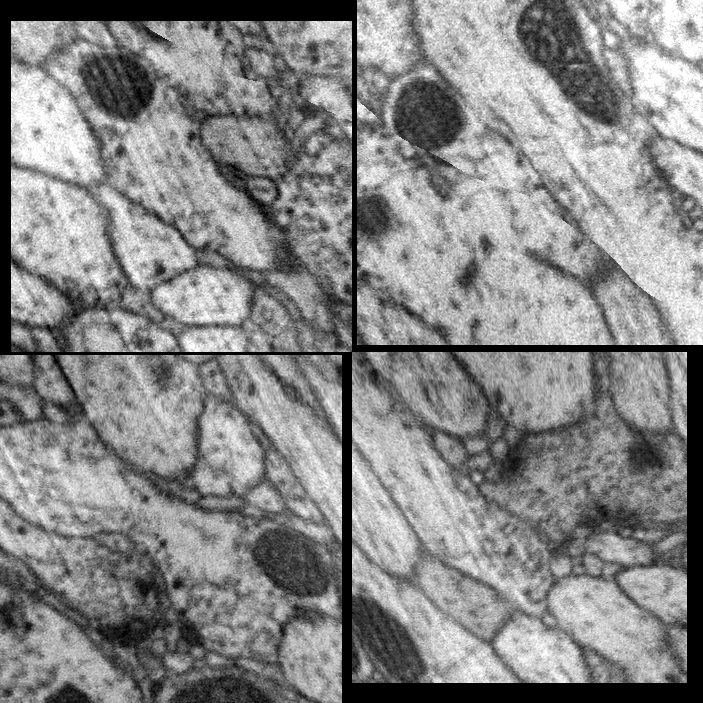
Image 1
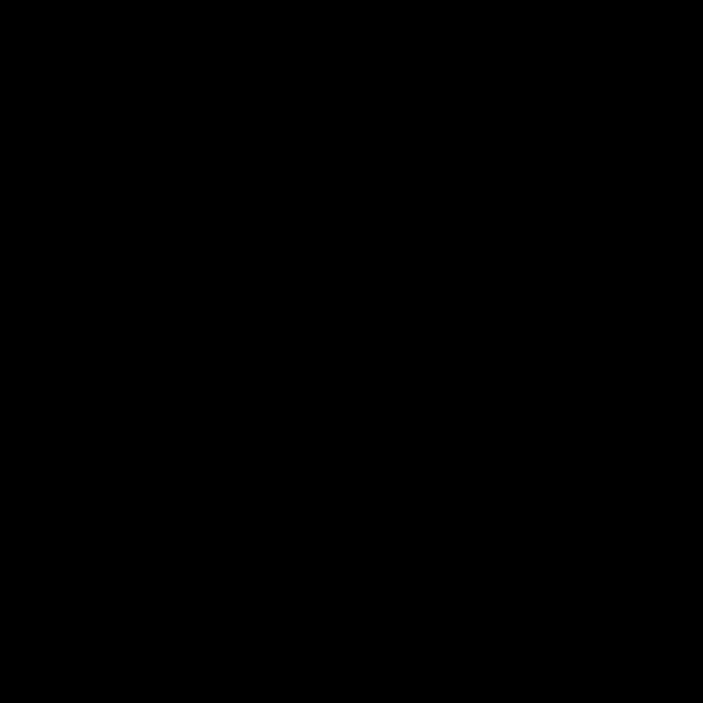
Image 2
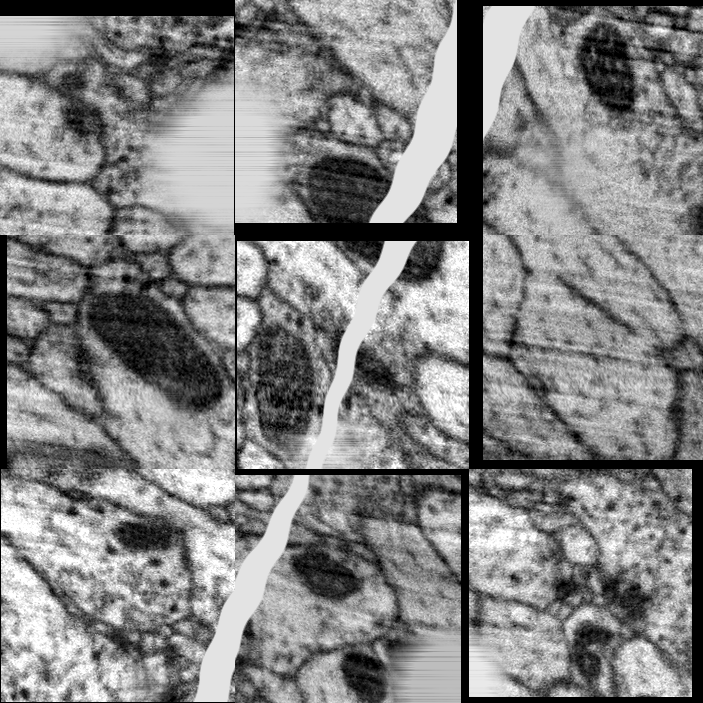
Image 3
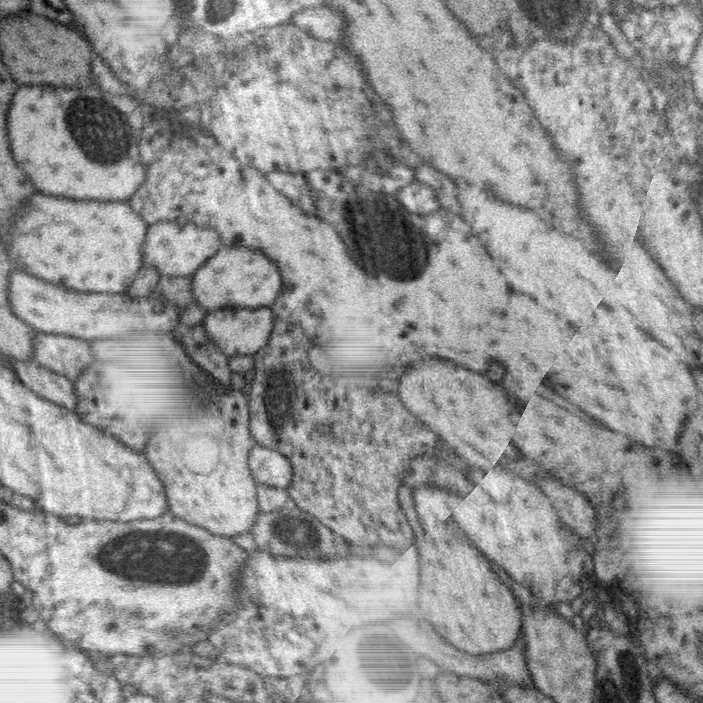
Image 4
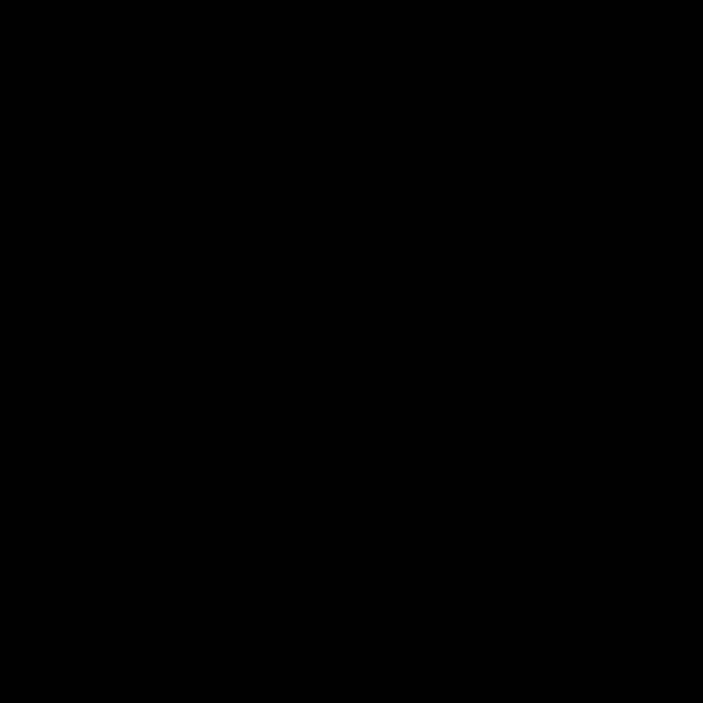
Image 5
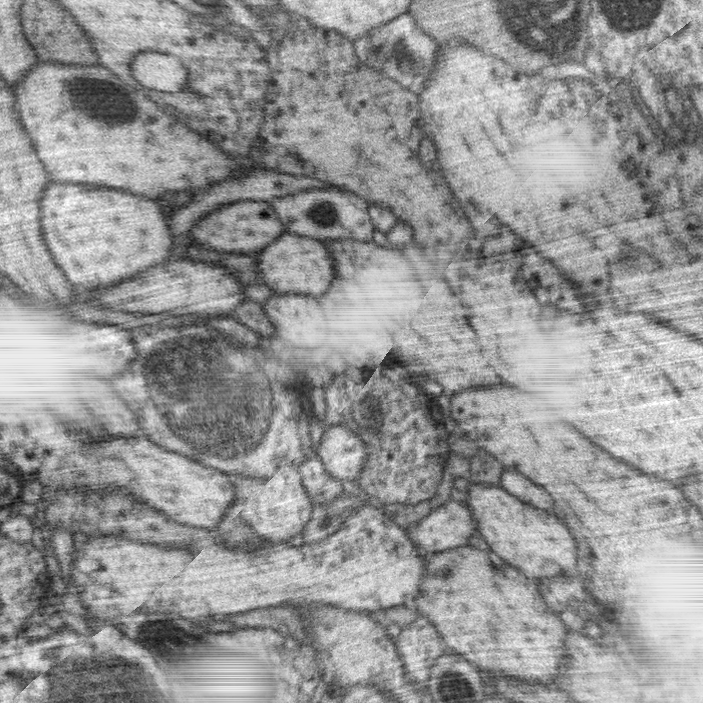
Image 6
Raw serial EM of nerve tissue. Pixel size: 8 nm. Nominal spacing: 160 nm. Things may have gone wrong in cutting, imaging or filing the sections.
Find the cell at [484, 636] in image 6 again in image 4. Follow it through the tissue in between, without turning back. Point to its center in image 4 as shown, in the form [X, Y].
[462, 599]

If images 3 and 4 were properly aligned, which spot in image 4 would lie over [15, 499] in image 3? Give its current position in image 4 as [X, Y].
[21, 528]

